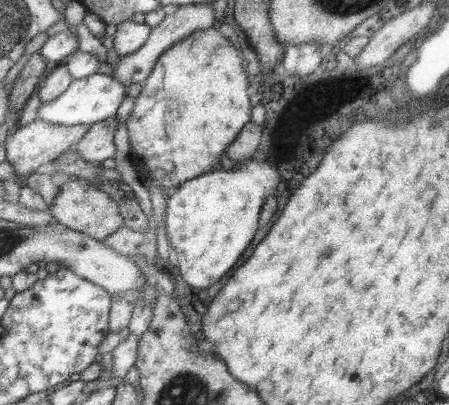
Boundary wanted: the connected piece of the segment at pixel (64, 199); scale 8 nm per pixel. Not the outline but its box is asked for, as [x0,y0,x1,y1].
[51,176,124,241]

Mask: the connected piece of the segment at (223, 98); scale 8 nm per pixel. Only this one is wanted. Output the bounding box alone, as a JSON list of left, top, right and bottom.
[125,23,253,191]

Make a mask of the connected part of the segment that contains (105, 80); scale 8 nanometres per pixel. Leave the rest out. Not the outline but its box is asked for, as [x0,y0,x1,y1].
[38,73,126,126]

